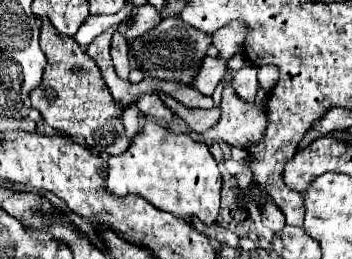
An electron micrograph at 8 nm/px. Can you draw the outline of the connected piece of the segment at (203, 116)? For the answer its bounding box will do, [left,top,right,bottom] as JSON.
[162,97,218,133]

